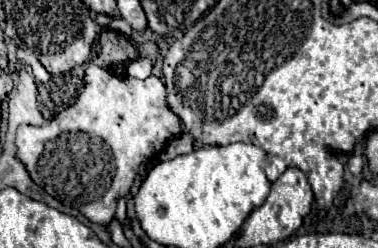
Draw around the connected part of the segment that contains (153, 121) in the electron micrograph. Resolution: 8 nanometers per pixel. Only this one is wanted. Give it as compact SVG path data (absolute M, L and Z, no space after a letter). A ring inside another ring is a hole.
M91 64L83 80L85 86L75 104L59 112L43 126L21 126L17 130L17 160L25 164L31 180L49 196L81 212L91 222L109 226L117 208L117 200L129 192L139 168L147 160L159 156L167 148L169 140L181 134L181 120L169 108L165 84L157 76L149 76L147 80L115 78L107 70ZM99 138L105 142L103 146L99 146Z

